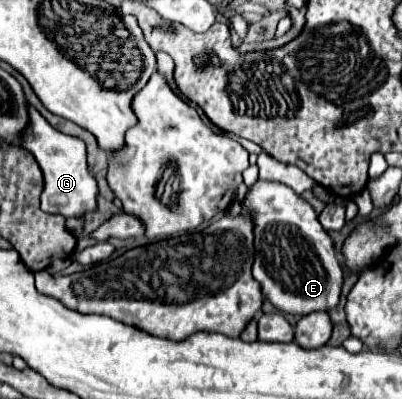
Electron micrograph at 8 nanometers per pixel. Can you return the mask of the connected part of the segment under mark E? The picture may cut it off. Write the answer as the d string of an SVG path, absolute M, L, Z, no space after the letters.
M257 180L241 202L253 220L255 262L253 276L261 284L263 296L281 312L311 314L337 306L343 284L343 270L335 258L333 242L307 204L289 186L279 182Z

